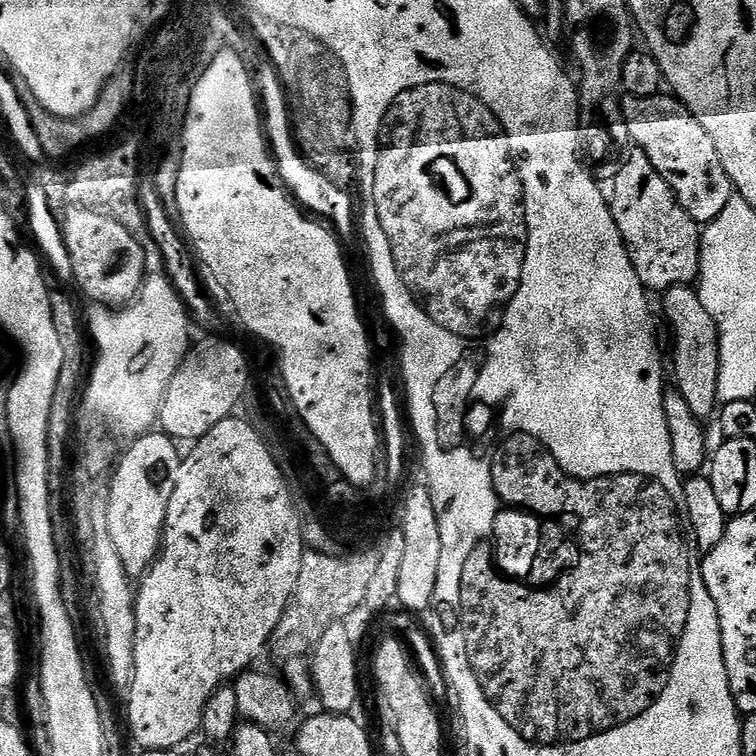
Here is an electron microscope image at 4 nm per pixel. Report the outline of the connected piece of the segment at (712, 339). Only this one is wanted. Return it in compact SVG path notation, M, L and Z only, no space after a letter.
M683 284L663 293L664 316L672 327L672 336L676 345L670 352L670 364L676 367L675 391L686 398L686 406L702 422L715 417L718 412L718 378L720 360L720 334L714 318L710 318L710 310L702 306L700 293L695 287Z

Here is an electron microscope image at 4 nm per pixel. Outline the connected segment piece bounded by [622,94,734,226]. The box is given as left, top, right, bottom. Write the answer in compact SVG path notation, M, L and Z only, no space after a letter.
M661 94L650 98L629 99L622 111L628 139L639 151L650 158L654 170L666 178L672 193L678 198L682 210L701 226L707 226L726 210L726 202L734 195L732 180L726 174L714 150L714 141L710 134L702 130L698 118L690 114L685 104L681 104L671 94Z

